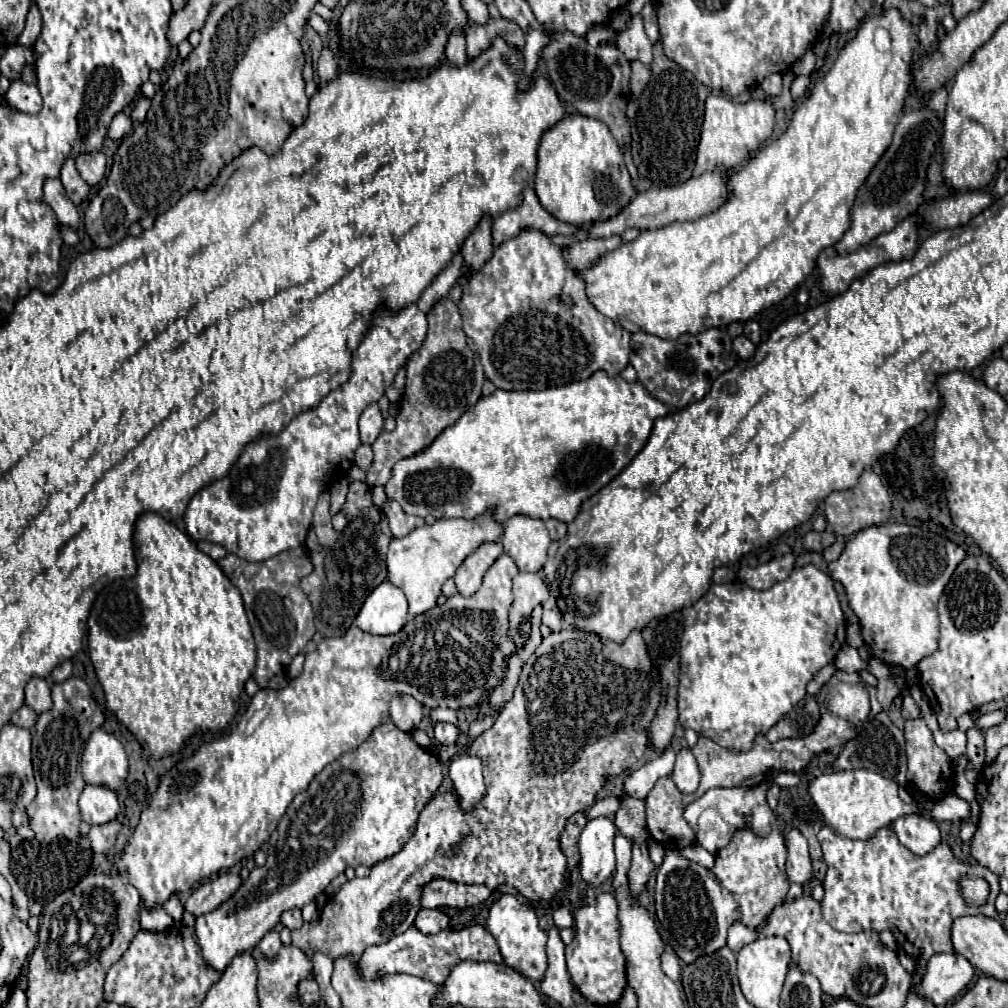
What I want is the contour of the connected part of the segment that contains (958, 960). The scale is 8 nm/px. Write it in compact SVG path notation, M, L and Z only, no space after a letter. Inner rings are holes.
M934 953L926 961L924 975L912 987L912 991L932 1001L934 1007L944 1007L970 983L972 975L974 975L974 967L962 955Z

